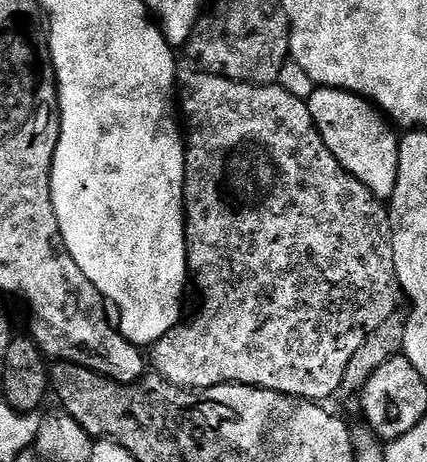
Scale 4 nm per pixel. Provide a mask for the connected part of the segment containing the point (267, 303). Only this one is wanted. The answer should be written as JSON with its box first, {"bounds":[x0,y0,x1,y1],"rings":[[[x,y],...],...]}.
{"bounds":[152,65,396,401],"rings":[[[185,65],[185,66],[186,66],[186,67],[182,67],[182,66],[179,66],[179,67],[178,67],[178,68],[177,68],[177,71],[176,71],[176,103],[177,103],[177,106],[178,106],[178,107],[179,107],[179,108],[180,108],[180,119],[181,119],[181,122],[182,122],[182,123],[183,123],[183,124],[184,124],[184,138],[185,138],[185,140],[186,140],[186,184],[185,184],[185,185],[184,185],[184,193],[183,193],[183,194],[182,194],[182,197],[183,197],[183,200],[184,200],[184,214],[185,214],[185,217],[186,217],[186,269],[187,269],[187,272],[188,272],[188,283],[189,283],[189,286],[190,286],[190,287],[191,287],[191,288],[192,288],[192,295],[193,295],[193,291],[194,291],[194,308],[192,308],[192,309],[191,309],[191,311],[190,311],[190,308],[189,308],[189,311],[188,311],[188,314],[187,314],[187,315],[186,315],[186,316],[185,316],[185,318],[183,318],[183,320],[182,320],[182,322],[181,322],[181,323],[177,323],[177,324],[176,324],[176,325],[175,325],[175,326],[174,326],[174,328],[172,328],[172,330],[171,330],[171,331],[170,331],[170,332],[168,332],[168,334],[166,334],[166,336],[165,336],[165,337],[164,337],[164,338],[163,338],[163,339],[161,339],[161,340],[160,340],[160,341],[159,341],[159,343],[155,343],[155,344],[153,344],[153,347],[152,347],[152,352],[153,352],[153,351],[154,351],[154,359],[153,359],[153,355],[152,355],[152,367],[153,367],[153,370],[154,370],[154,367],[155,367],[155,369],[156,369],[156,370],[158,370],[158,371],[155,371],[155,372],[157,372],[157,374],[158,374],[158,375],[159,375],[159,376],[161,376],[161,378],[164,378],[164,379],[166,379],[166,380],[167,380],[167,381],[169,381],[169,382],[170,382],[170,383],[173,383],[173,384],[174,384],[174,386],[175,386],[175,387],[188,387],[188,388],[191,388],[191,389],[193,389],[193,390],[196,390],[196,391],[202,391],[202,390],[203,390],[203,389],[205,389],[205,388],[206,388],[206,387],[215,387],[215,386],[216,386],[216,385],[224,385],[224,384],[225,384],[225,383],[243,383],[243,384],[244,384],[244,385],[248,385],[248,386],[249,386],[249,387],[263,387],[263,388],[264,388],[264,390],[265,390],[265,391],[275,391],[275,392],[276,392],[276,393],[280,393],[280,394],[281,394],[281,395],[292,395],[292,396],[294,396],[294,398],[296,398],[296,399],[309,399],[309,400],[311,400],[311,401],[326,401],[326,398],[328,398],[328,397],[329,397],[329,395],[334,395],[334,394],[336,394],[336,393],[337,393],[337,391],[339,391],[339,392],[341,392],[341,391],[342,391],[342,390],[343,390],[343,385],[342,385],[342,382],[343,382],[343,381],[344,381],[344,373],[345,373],[345,372],[346,372],[346,370],[347,370],[347,369],[348,369],[348,365],[349,365],[349,364],[350,364],[350,362],[351,362],[351,361],[352,361],[352,357],[356,357],[356,349],[360,349],[360,345],[364,345],[364,341],[365,341],[365,340],[366,340],[366,338],[368,338],[368,336],[369,336],[369,335],[371,335],[371,334],[372,334],[372,333],[373,333],[373,332],[374,332],[374,331],[375,331],[375,330],[376,330],[376,329],[380,329],[380,325],[384,325],[384,324],[385,324],[385,323],[388,323],[388,322],[391,322],[391,319],[392,319],[392,316],[393,316],[393,315],[390,315],[390,314],[392,314],[392,313],[393,313],[393,311],[394,311],[394,303],[393,303],[393,299],[394,299],[394,295],[393,295],[393,293],[392,293],[392,292],[390,292],[390,290],[392,290],[392,289],[393,289],[393,290],[395,290],[395,287],[396,287],[396,280],[395,280],[395,278],[394,278],[394,240],[393,240],[393,238],[392,238],[392,228],[391,228],[391,225],[390,225],[390,212],[389,212],[389,210],[387,210],[387,208],[386,208],[386,207],[385,207],[385,206],[384,206],[384,203],[383,203],[383,200],[380,200],[380,199],[377,199],[377,197],[375,197],[375,195],[373,195],[373,194],[372,194],[372,193],[371,193],[371,191],[370,191],[370,190],[369,190],[369,189],[368,189],[368,188],[367,188],[367,187],[366,187],[366,186],[364,186],[364,185],[363,185],[363,183],[361,183],[361,182],[360,182],[360,181],[356,181],[356,177],[352,177],[352,176],[351,176],[351,175],[350,175],[350,174],[349,174],[349,173],[348,173],[348,172],[346,172],[346,171],[345,171],[345,170],[344,170],[344,169],[343,169],[343,168],[342,168],[342,167],[341,167],[341,166],[340,166],[340,164],[338,164],[338,162],[337,162],[337,161],[336,161],[336,157],[332,157],[332,153],[331,153],[331,152],[330,152],[330,151],[329,151],[329,150],[328,150],[328,149],[327,149],[327,148],[326,148],[326,146],[325,146],[325,145],[324,145],[324,141],[323,141],[323,140],[322,140],[322,138],[321,138],[321,137],[320,137],[320,133],[319,133],[319,132],[318,132],[318,131],[317,131],[317,129],[316,129],[316,128],[315,128],[315,127],[314,127],[314,122],[313,122],[313,121],[312,121],[312,113],[311,113],[311,112],[310,112],[310,104],[309,104],[309,102],[307,102],[307,100],[304,100],[304,99],[301,99],[301,98],[300,98],[300,97],[292,97],[292,93],[288,93],[288,92],[287,92],[287,91],[286,91],[286,90],[285,90],[285,89],[284,89],[284,88],[282,88],[282,87],[279,87],[279,86],[277,86],[277,85],[255,85],[255,84],[253,84],[253,83],[237,83],[237,82],[236,82],[236,81],[232,81],[232,80],[231,80],[231,79],[225,79],[225,78],[224,78],[224,77],[220,77],[220,76],[219,76],[219,75],[213,75],[213,74],[212,74],[212,73],[208,73],[208,72],[207,72],[207,71],[199,71],[199,70],[197,70],[197,69],[195,69],[195,68],[194,68],[194,67],[193,67],[193,66],[190,66],[190,65]]]}

